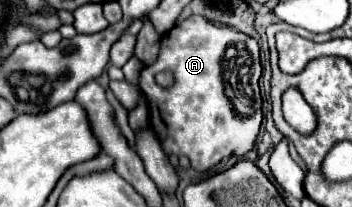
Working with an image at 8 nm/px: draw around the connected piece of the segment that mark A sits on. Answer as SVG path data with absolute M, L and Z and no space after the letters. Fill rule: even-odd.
M190 16L162 36L156 62L144 66L138 78L138 86L150 106L150 130L162 144L162 150L168 156L186 156L192 168L200 172L210 170L228 156L244 158L254 148L260 132L260 102L256 102L252 116L238 116L224 94L220 62L228 44L236 42L244 42L250 54L254 58L258 56L258 42L252 36L228 26L216 26L202 16ZM164 70L174 72L176 82L172 88L160 88L154 80L154 76Z

